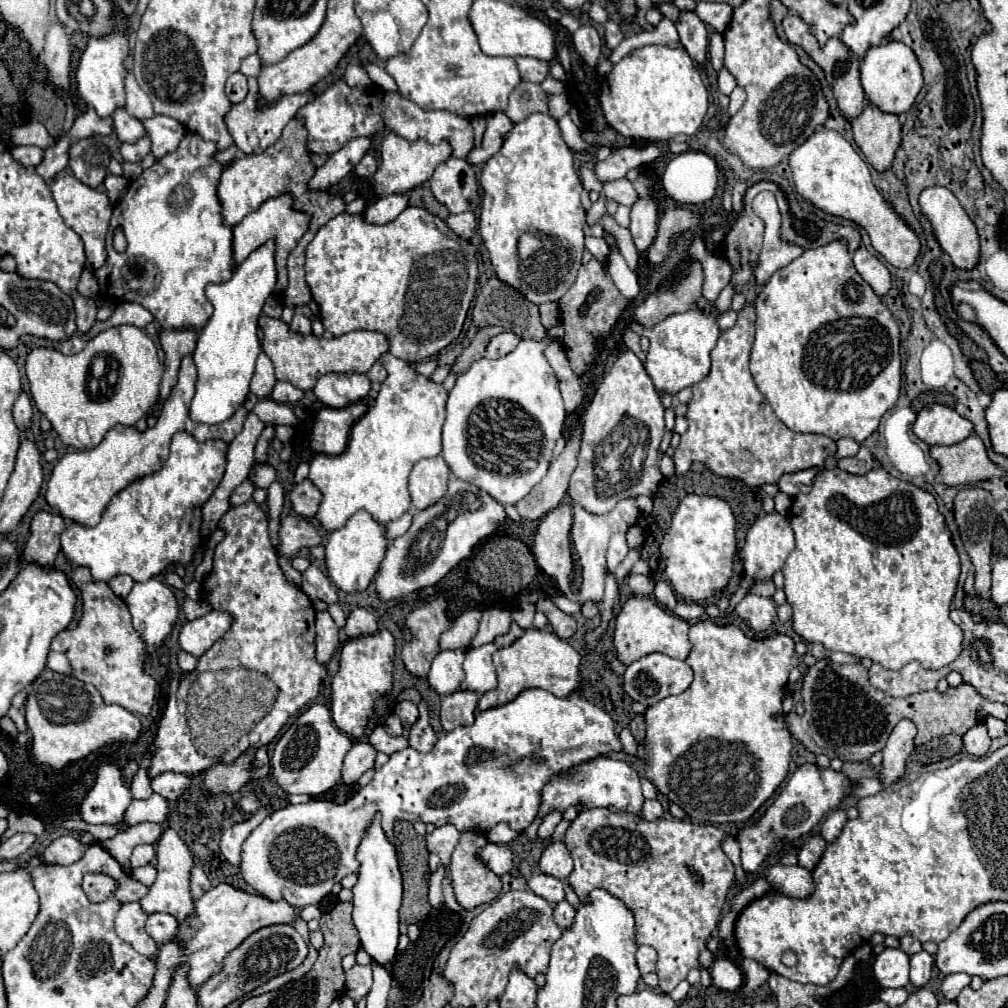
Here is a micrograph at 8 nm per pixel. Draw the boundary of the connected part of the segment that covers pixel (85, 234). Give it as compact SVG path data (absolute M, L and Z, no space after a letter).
M61 173L57 175L51 185L49 185L53 199L59 207L59 215L63 217L63 221L81 237L83 245L85 245L85 255L87 255L87 269L95 271L105 263L105 235L109 229L109 219L113 213L113 205L109 201L109 197L105 193L99 193L87 185L83 185L79 179L75 179L71 173Z

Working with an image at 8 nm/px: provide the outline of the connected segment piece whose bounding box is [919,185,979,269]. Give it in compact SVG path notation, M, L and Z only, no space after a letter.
M939 185L927 187L919 195L919 207L921 207L921 213L931 221L933 235L935 235L939 247L951 257L953 265L959 269L975 267L977 259L979 259L979 235L977 235L973 221L959 205L957 197L947 187L939 187Z

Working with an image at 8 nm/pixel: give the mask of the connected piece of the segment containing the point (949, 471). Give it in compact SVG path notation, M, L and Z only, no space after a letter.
M969 435L951 447L935 445L929 449L929 455L939 465L935 481L947 487L975 485L979 481L1005 475L1005 469L987 457L985 445L977 435Z

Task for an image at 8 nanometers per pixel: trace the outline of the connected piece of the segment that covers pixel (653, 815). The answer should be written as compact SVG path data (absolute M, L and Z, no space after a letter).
M645 799L643 803L643 809L641 809L641 817L645 821L655 821L659 817L663 817L663 807L657 799Z

